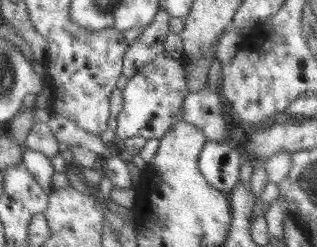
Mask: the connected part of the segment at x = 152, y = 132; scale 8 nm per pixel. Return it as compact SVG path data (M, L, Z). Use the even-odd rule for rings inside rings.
M163 54L144 66L141 72L131 77L122 90L123 108L117 117L116 141L140 136L144 139L160 139L178 122L182 122L182 102L189 94L186 84L186 65Z

